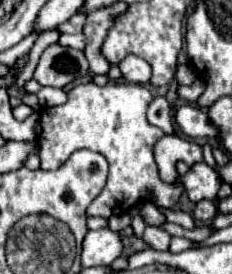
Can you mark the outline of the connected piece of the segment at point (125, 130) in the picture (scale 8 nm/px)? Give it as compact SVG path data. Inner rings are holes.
M87 82L69 90L67 96L69 100L63 106L47 108L45 112L41 112L41 134L37 138L37 146L43 170L57 170L75 150L81 148L99 152L107 158L107 184L101 194L89 204L87 216L109 218L115 214L125 214L139 200L147 200L149 192L157 196L159 206L175 208L183 194L183 182L179 176L173 184L167 184L159 176L159 168L153 158L153 146L163 136L163 132L147 122L147 106L153 100L149 88L131 82L109 82L107 86Z

